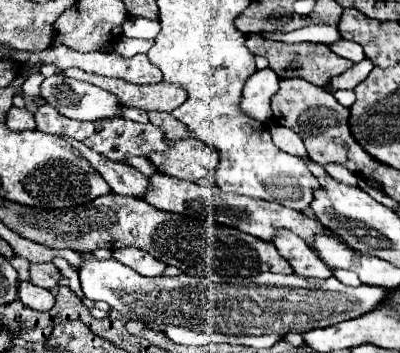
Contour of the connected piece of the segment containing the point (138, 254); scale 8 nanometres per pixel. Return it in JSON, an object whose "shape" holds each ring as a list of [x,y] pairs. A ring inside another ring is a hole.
{"shape":[[[118,248],[112,250],[112,258],[122,262],[124,266],[136,270],[142,276],[160,276],[166,268],[160,260],[154,260],[148,252],[142,252],[138,248]]]}

